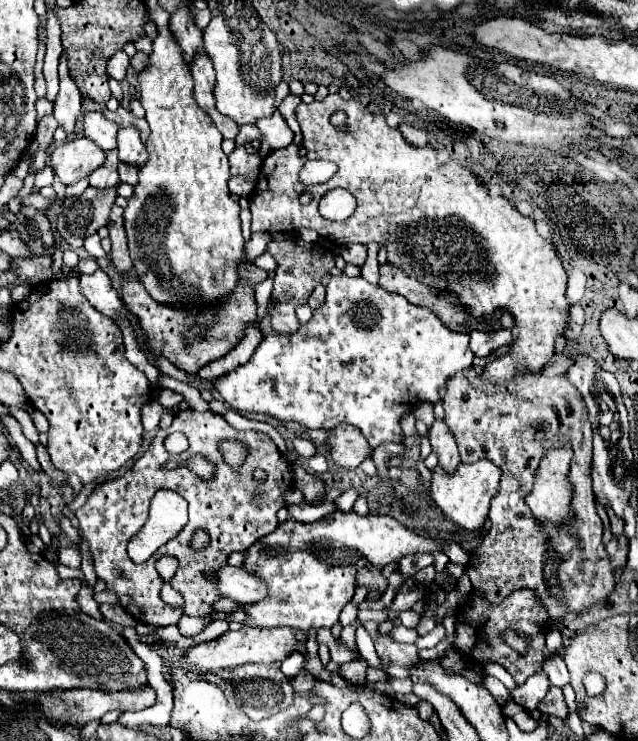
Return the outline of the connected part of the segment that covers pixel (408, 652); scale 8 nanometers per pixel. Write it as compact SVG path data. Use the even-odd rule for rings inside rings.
M380 634L378 642L376 642L376 652L382 660L382 668L390 676L396 676L396 678L410 678L412 668L416 668L422 662L416 646L392 642L384 634Z

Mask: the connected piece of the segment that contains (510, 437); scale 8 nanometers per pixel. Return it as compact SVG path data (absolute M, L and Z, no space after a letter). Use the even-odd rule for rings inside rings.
M464 372L454 374L446 382L446 396L442 398L444 410L446 410L446 424L456 436L462 462L476 462L478 458L488 458L502 470L500 478L500 490L492 498L490 506L490 520L492 528L488 536L482 540L482 544L470 552L468 562L468 576L476 590L486 594L486 600L492 604L500 604L508 594L512 594L518 588L534 588L538 590L538 596L548 606L550 616L554 620L562 618L570 610L584 610L590 608L594 602L604 602L608 594L614 590L614 570L606 552L606 546L602 544L602 520L598 514L594 514L594 492L592 492L592 478L590 478L590 462L592 462L592 428L588 420L588 408L584 404L582 394L572 386L572 382L560 374L560 376L544 376L538 374L538 388L534 390L532 398L516 396L516 394L486 394L484 390L478 390L470 384ZM560 442L568 442L574 450L574 458L570 462L570 482L574 486L574 498L572 508L576 512L570 526L564 526L560 530L546 524L546 530L532 518L528 512L528 506L524 504L524 496L532 490L534 472L540 464L540 458L548 446L558 446Z

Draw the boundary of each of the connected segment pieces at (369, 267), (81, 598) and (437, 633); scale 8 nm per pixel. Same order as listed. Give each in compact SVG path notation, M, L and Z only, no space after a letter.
M372 242L367 245L368 255L365 264L361 267L361 276L372 284L379 282L379 264L377 254L379 247Z
M84 579L82 580L82 586L77 596L77 602L80 605L81 612L84 612L98 620L106 620L100 612L98 604L93 598L92 587L89 586Z
M436 626L430 634L418 636L418 640L416 640L414 644L416 644L418 648L434 648L442 638L444 638L444 626Z

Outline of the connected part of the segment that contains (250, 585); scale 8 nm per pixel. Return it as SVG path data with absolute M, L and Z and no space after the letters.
M224 566L216 572L216 578L220 582L220 592L226 598L232 598L242 604L254 604L266 598L266 582L264 578L258 578L256 574L250 574L248 570Z

